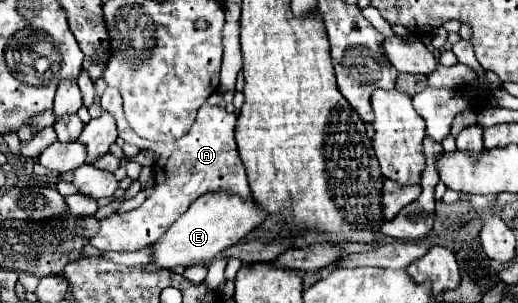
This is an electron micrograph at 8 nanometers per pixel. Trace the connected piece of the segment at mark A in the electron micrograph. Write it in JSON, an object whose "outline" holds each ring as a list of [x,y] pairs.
{"outline":[[[107,87],[103,97],[101,97],[101,107],[107,109],[115,121],[117,121],[117,131],[119,137],[129,143],[137,145],[141,151],[149,149],[155,155],[155,187],[151,197],[145,199],[145,203],[133,211],[127,213],[113,213],[105,219],[99,221],[99,231],[95,233],[89,243],[99,249],[99,251],[139,251],[153,243],[155,239],[161,237],[161,233],[179,217],[185,213],[185,209],[199,199],[205,193],[215,193],[215,191],[225,191],[229,195],[239,195],[241,199],[251,197],[247,177],[245,177],[245,167],[239,159],[237,145],[235,145],[235,113],[227,113],[223,107],[213,107],[213,105],[203,105],[197,113],[197,119],[191,127],[191,131],[181,137],[179,141],[173,143],[155,143],[155,141],[145,141],[125,121],[123,115],[123,101],[117,89]]]}

